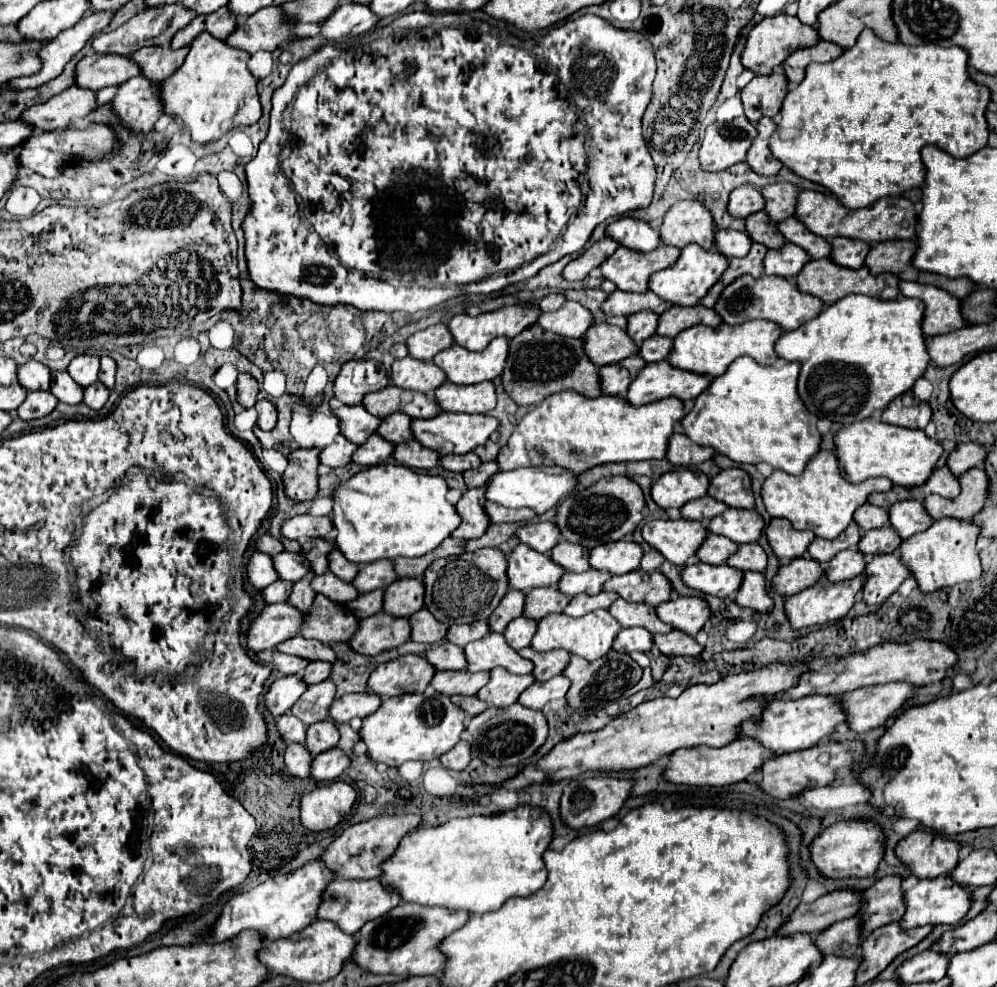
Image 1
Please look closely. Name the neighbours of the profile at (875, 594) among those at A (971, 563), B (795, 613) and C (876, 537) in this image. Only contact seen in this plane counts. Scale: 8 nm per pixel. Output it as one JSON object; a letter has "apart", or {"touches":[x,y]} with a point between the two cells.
{"A":{"touches":[904,562]},"B":{"touches":[864,582]},"C":{"touches":[883,553]}}

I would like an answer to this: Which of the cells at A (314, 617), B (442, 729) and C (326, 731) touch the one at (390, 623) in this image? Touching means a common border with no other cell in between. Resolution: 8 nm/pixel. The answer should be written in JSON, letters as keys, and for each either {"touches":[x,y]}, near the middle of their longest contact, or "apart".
{"A":{"touches":[355,632]},"B":"apart","C":"apart"}

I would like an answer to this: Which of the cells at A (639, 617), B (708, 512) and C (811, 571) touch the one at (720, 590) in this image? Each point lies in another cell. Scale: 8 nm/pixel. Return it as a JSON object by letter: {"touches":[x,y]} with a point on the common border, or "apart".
{"A":"apart","B":"apart","C":"apart"}

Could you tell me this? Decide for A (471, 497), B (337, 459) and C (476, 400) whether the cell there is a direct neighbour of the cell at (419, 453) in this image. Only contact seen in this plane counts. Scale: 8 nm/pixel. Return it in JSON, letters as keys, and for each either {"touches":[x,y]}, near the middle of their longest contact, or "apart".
{"A":"apart","B":"apart","C":"apart"}

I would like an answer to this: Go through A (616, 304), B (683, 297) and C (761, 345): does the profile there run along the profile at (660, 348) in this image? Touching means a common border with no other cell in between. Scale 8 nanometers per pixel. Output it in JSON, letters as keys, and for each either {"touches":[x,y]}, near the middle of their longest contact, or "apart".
{"A":"apart","B":"apart","C":{"touches":[672,348]}}

